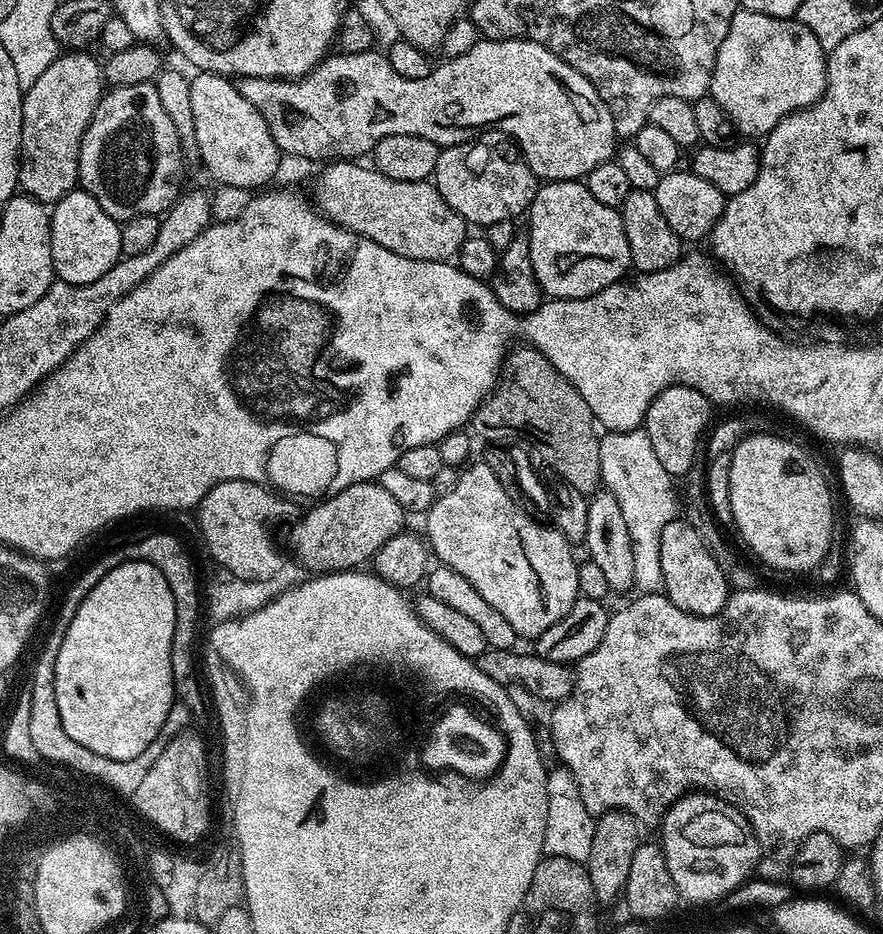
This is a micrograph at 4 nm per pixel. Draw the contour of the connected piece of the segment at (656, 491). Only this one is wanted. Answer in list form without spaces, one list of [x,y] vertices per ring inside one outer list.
[[[642,430],[635,432],[608,432],[600,436],[600,478],[603,487],[622,506],[622,518],[626,518],[626,530],[630,530],[630,542],[634,554],[635,587],[644,594],[660,594],[664,590],[662,578],[662,530],[677,519],[677,481],[658,462],[650,438]]]

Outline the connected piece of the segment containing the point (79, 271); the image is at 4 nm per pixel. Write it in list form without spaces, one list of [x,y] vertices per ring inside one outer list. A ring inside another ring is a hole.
[[[73,190],[51,205],[50,250],[52,271],[57,281],[65,284],[89,284],[102,278],[110,266],[121,259],[120,224],[89,192]]]

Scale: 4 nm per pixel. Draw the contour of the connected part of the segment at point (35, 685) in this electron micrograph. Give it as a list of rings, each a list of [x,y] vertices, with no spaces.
[[[51,621],[48,628],[48,637],[44,640],[44,649],[40,652],[40,657],[36,660],[36,665],[32,668],[32,685],[30,685],[30,727],[31,741],[41,761],[49,760],[52,764],[61,764],[64,768],[69,768],[72,772],[81,772],[88,776],[88,780],[95,782],[102,776],[102,766],[108,766],[108,758],[102,754],[94,754],[94,750],[86,750],[86,746],[81,746],[79,742],[74,742],[70,734],[66,734],[66,729],[62,726],[62,714],[58,714],[58,698],[56,697],[56,687],[54,678],[56,677],[56,659],[58,650],[62,650],[62,638],[66,638],[66,632],[60,632],[60,624]]]

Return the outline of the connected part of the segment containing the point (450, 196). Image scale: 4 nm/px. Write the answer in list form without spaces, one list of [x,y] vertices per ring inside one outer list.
[[[477,138],[464,144],[441,147],[434,183],[450,210],[454,210],[469,225],[479,226],[523,217],[538,187],[536,176],[519,147],[508,138]]]

